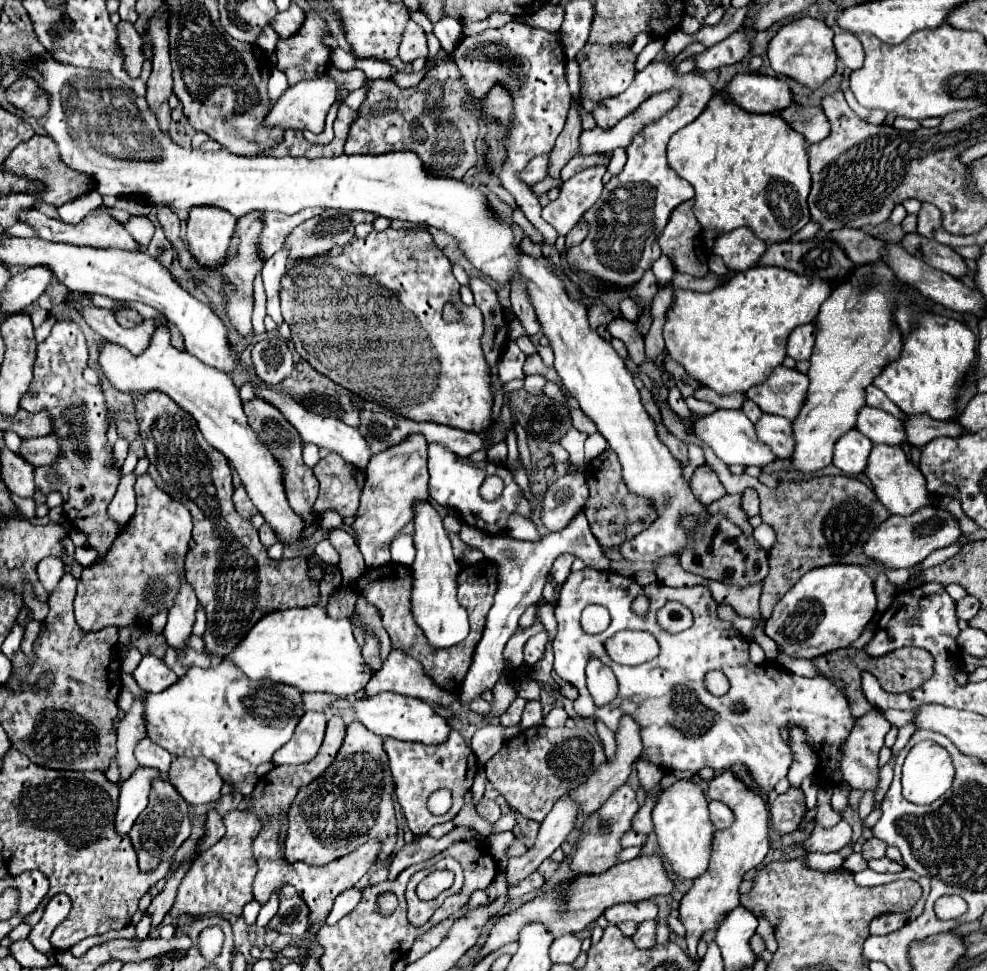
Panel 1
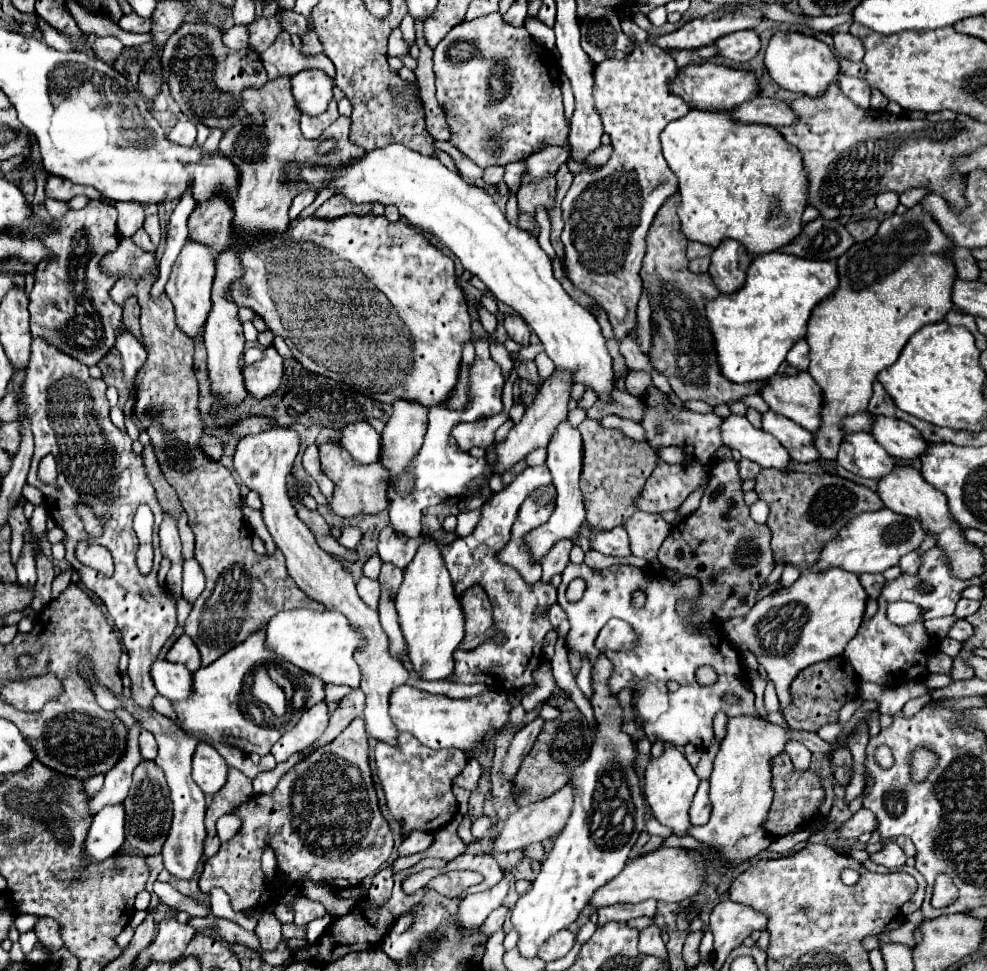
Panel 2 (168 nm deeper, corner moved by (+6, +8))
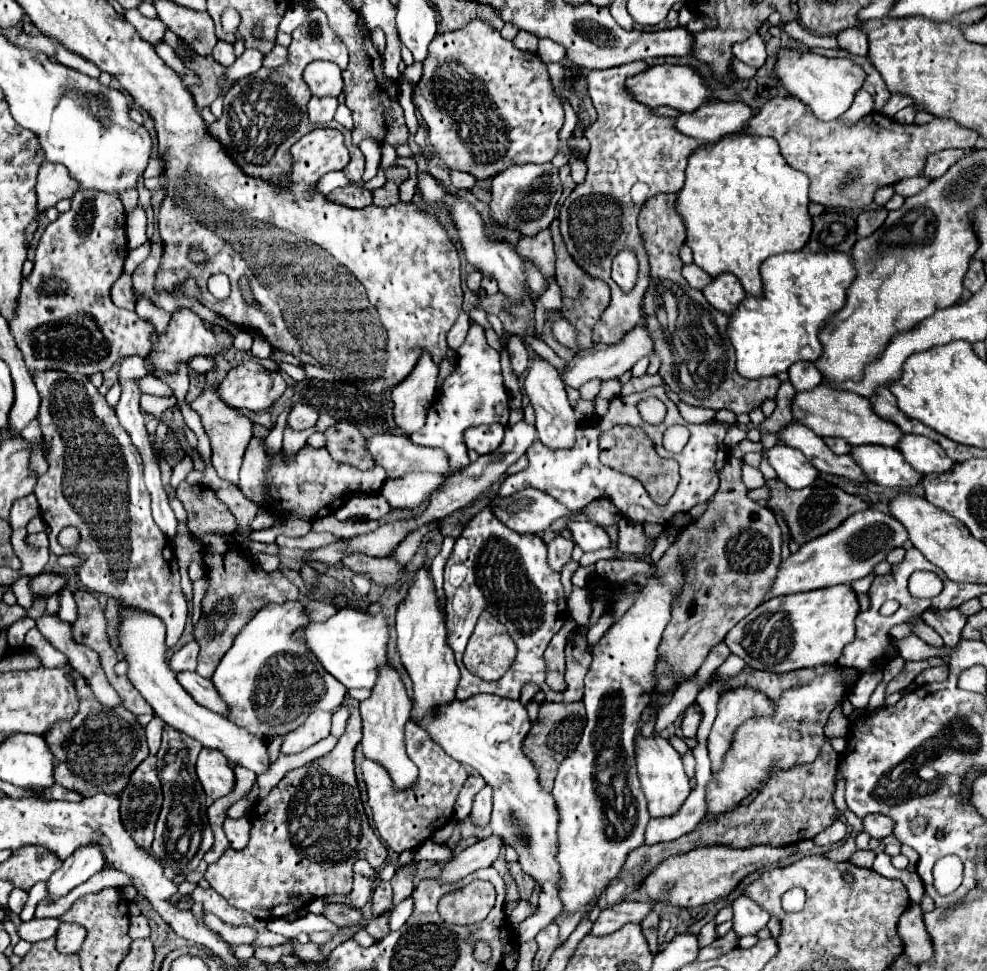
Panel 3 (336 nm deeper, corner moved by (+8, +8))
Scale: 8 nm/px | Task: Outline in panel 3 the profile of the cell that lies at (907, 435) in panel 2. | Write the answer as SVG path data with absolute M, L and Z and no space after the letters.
M906 434L898 446L898 450L904 454L906 462L912 464L922 474L944 474L954 470L954 460L946 456L946 452L924 436Z

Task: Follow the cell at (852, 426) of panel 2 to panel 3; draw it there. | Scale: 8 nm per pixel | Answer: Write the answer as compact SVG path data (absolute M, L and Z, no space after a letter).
M822 384L810 392L798 394L792 404L792 412L806 412L806 426L814 430L818 436L838 436L848 440L852 446L862 446L862 444L874 444L874 446L890 446L898 448L904 432L894 424L884 418L880 418L870 400L862 400L862 396L850 396L850 392L826 392Z

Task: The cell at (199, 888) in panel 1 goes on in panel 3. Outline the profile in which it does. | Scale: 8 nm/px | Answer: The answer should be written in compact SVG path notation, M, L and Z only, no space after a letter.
M352 710L346 732L340 736L334 750L302 768L290 770L272 792L258 802L252 812L252 836L244 850L226 850L216 864L210 864L204 878L232 906L250 912L258 920L272 920L294 914L316 898L332 894L350 894L352 866L356 860L366 860L374 870L386 862L386 848L368 824L360 802L360 790L354 776L354 750L362 738L360 712Z

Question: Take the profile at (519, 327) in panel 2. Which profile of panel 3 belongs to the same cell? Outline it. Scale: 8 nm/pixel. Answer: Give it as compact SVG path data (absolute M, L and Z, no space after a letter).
M510 336L508 342L508 352L510 352L510 364L512 364L512 372L516 376L520 376L522 372L526 372L528 368L528 348L520 342L518 336Z

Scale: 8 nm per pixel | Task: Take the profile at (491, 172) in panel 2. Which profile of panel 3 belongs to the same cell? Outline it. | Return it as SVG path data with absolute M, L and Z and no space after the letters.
M450 170L450 184L458 190L472 190L476 180L474 176L466 174L466 172L460 172L460 170Z

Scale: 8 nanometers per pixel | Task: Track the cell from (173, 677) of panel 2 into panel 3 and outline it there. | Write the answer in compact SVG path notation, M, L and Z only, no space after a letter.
M182 672L178 674L178 682L186 688L186 692L190 692L190 696L194 696L194 700L198 704L202 704L204 708L228 716L228 704L220 698L218 690L214 688L214 684L202 676L198 676L196 672Z

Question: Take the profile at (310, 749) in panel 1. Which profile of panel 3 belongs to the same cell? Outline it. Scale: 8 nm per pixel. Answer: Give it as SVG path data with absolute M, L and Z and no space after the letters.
M322 710L312 712L300 728L286 734L282 744L282 754L302 752L314 746L316 742L320 742L322 738L326 738L330 734L330 716L332 716L330 712L322 712Z

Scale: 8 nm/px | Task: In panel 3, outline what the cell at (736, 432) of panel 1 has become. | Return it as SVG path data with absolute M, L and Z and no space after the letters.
M772 446L768 450L768 460L778 472L778 478L794 490L810 486L820 476L820 470L814 468L800 450L790 446Z

